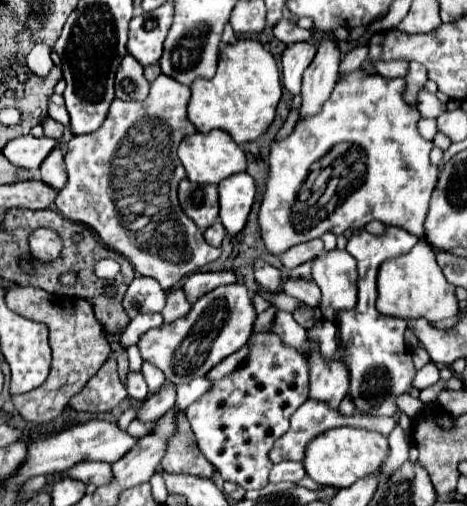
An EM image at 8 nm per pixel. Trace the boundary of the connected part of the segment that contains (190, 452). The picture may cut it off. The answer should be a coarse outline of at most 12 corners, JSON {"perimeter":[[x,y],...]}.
{"perimeter":[[185,416],[161,468],[169,474],[209,478],[215,468],[197,450]]}

